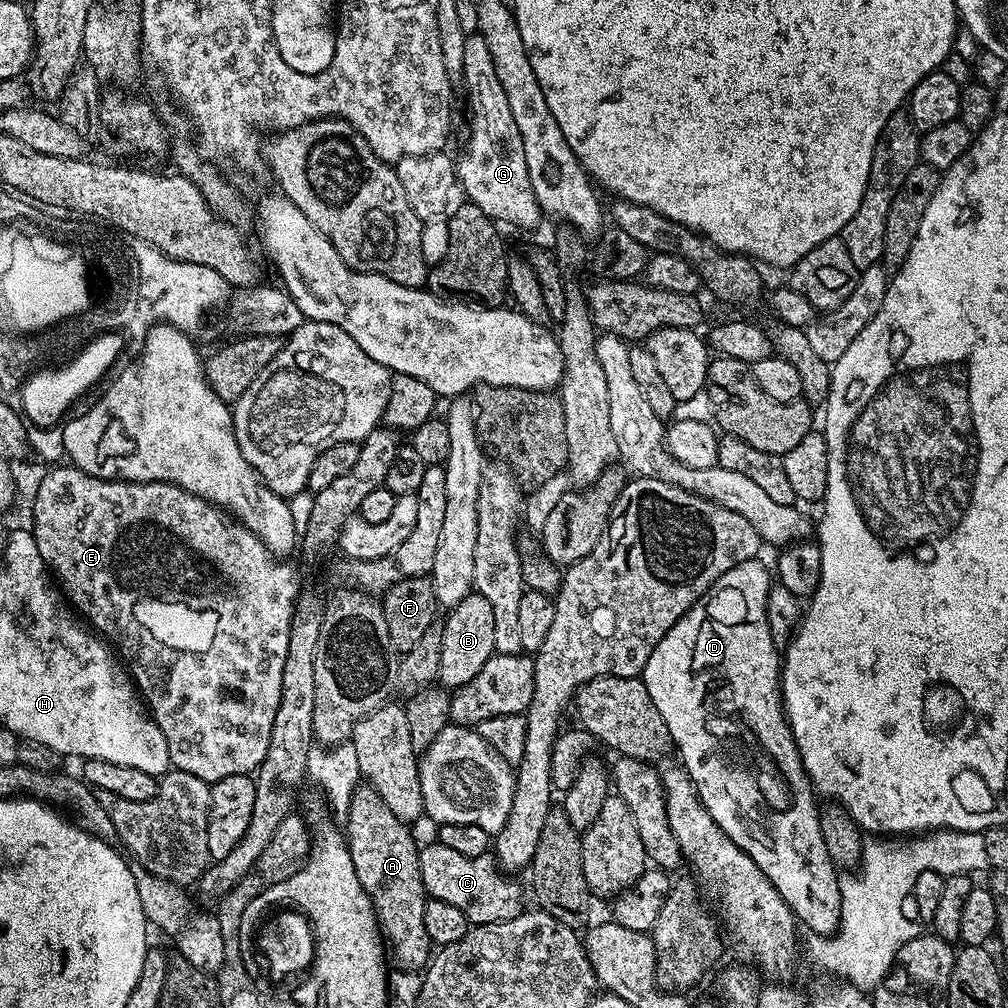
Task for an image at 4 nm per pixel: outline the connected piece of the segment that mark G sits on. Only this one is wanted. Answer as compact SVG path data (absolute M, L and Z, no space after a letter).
M479 34L469 35L465 42L465 62L462 83L472 88L468 92L468 108L472 111L472 125L468 128L468 149L464 157L459 157L456 165L456 179L459 187L464 187L467 199L478 210L485 212L491 220L501 225L513 224L516 228L536 228L542 221L542 213L538 206L538 198L534 198L534 190L530 186L530 174L526 174L526 153L522 151L522 134L518 134L518 126L514 123L514 114L510 114L510 102L506 90L498 82L498 74L494 70L494 62L490 58L490 50Z

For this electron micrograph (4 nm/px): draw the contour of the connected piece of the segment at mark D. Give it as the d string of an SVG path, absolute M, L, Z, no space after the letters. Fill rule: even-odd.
M759 559L747 560L737 568L731 568L729 572L722 574L722 578L715 580L712 587L708 589L708 594L702 597L678 622L674 622L674 626L662 638L662 642L658 642L658 646L654 646L644 667L642 679L654 706L658 706L658 714L662 714L662 722L666 722L666 730L671 743L674 748L676 744L677 750L680 751L681 758L679 757L679 759L682 761L682 766L688 772L692 784L696 787L698 798L710 814L710 818L714 818L714 822L718 822L718 826L728 835L730 842L739 846L756 863L758 870L762 870L762 874L766 874L766 878L776 887L778 894L784 899L793 916L803 927L805 924L809 928L807 930L809 933L831 936L840 927L840 907L842 906L840 876L834 862L831 861L826 841L822 836L818 807L816 808L817 795L814 793L812 781L808 779L804 769L804 763L788 721L784 718L784 701L780 694L782 652L778 647L778 641L770 634L770 626L766 622L768 589L772 587L774 580L769 569L767 572L760 563Z

